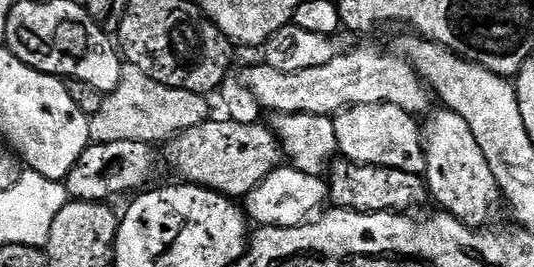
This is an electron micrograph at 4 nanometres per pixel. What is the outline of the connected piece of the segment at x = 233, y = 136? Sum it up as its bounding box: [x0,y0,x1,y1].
[166,119,284,199]

